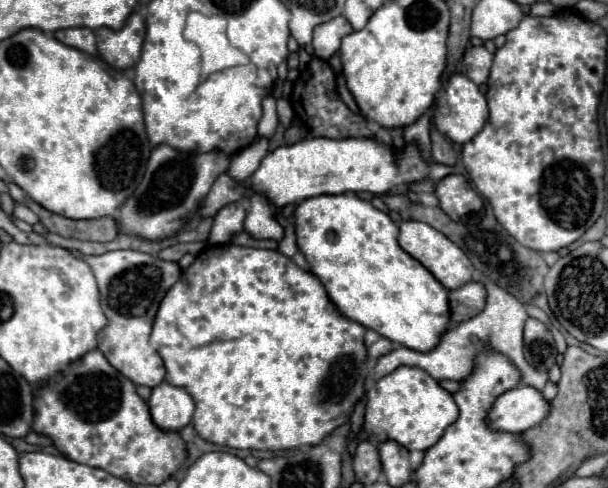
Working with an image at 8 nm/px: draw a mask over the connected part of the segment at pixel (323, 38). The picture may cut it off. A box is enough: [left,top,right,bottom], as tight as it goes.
[313,17,353,61]

